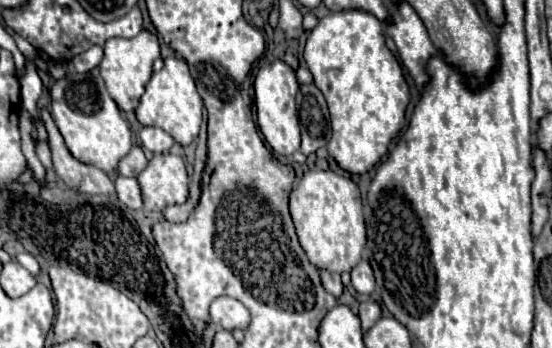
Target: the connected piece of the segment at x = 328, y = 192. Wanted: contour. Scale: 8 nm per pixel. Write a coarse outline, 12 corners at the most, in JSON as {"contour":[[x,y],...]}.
{"contour":[[307,170],[291,192],[301,248],[319,270],[361,260],[367,230],[353,180]]}

